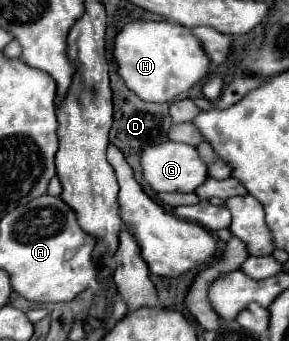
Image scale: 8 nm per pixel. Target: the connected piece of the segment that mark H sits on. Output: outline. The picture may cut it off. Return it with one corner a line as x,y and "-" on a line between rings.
134,21
116,35
114,57
126,87
142,101
170,103
210,77
210,57
188,27
168,21

